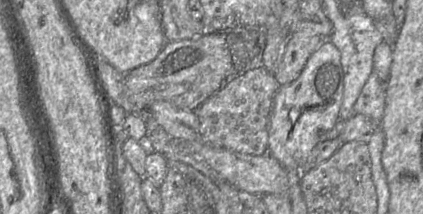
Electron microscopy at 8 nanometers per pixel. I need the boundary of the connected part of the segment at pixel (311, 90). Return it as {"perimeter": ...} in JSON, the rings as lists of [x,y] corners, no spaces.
{"perimeter":[[[322,40],[319,47],[308,58],[299,77],[288,84],[278,87],[274,95],[273,106],[270,113],[269,130],[268,130],[268,153],[270,156],[275,158],[283,167],[299,168],[302,173],[302,169],[306,167],[306,161],[312,149],[320,142],[320,136],[326,131],[332,129],[336,125],[336,123],[339,121],[339,111],[340,111],[340,107],[342,103],[343,89],[344,89],[344,86],[343,86],[344,76],[343,76],[342,67],[341,67],[340,56],[341,56],[340,52],[334,44],[332,44],[329,40]]]}

